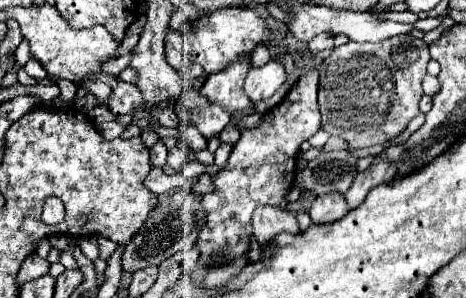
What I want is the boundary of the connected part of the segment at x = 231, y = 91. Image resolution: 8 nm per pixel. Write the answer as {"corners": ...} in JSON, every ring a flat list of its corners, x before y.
{"corners":[[246,56,246,60,234,60,230,68,224,68,218,74,210,74,200,88,200,94,206,96,210,102,216,102,226,110,230,110,232,116,236,116,242,110,248,110,252,102,244,94,242,86,244,86,246,72,250,68,252,68,250,56]]}

